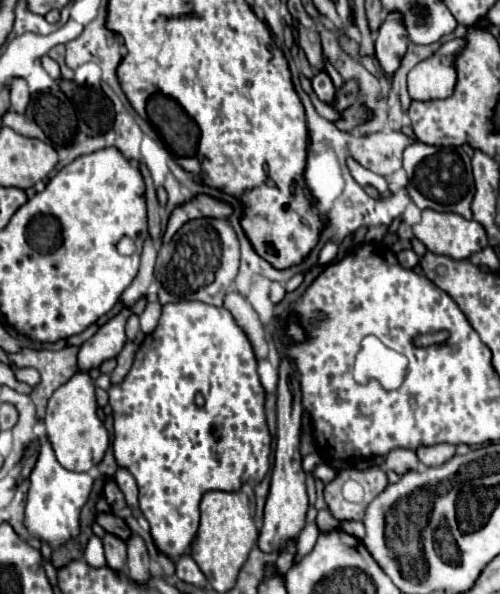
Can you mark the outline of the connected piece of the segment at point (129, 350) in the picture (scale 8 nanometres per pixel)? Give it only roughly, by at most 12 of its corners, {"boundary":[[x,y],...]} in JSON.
{"boundary":[[125,343],[111,373],[111,385],[121,383],[133,365],[137,345]]}

